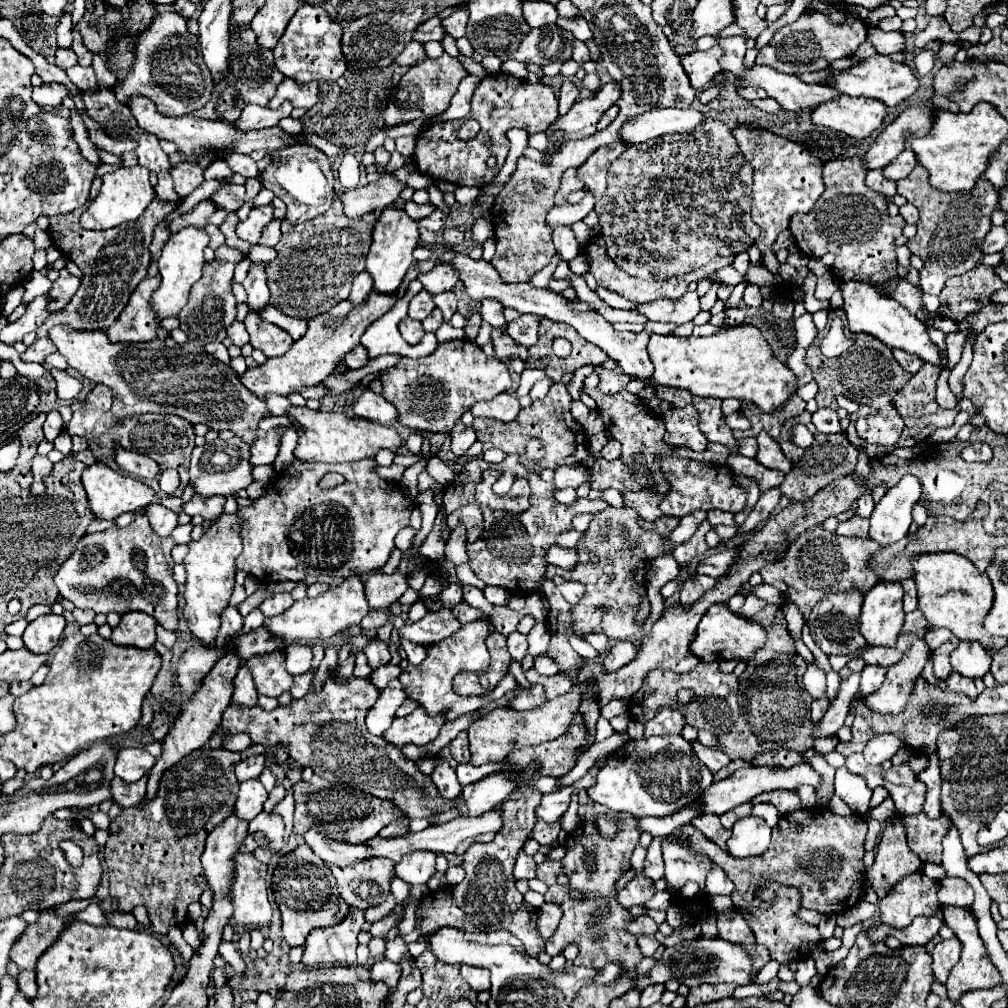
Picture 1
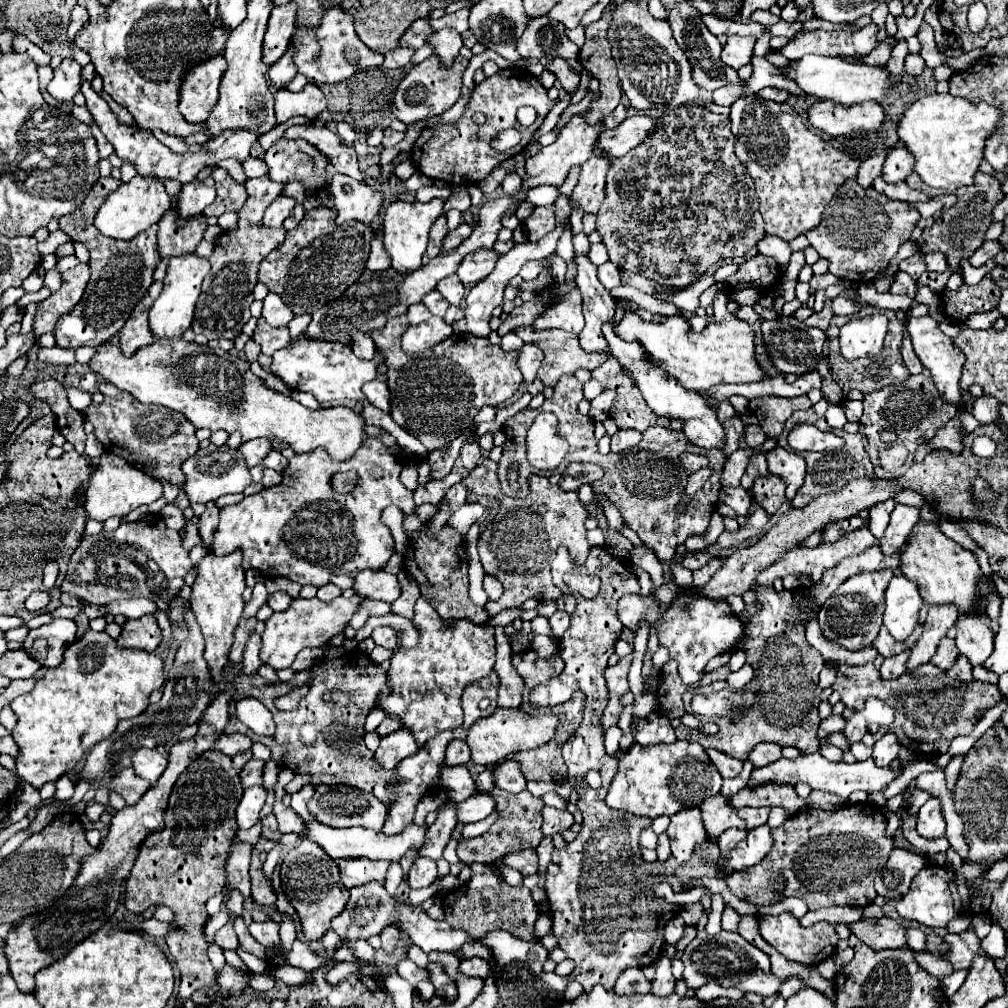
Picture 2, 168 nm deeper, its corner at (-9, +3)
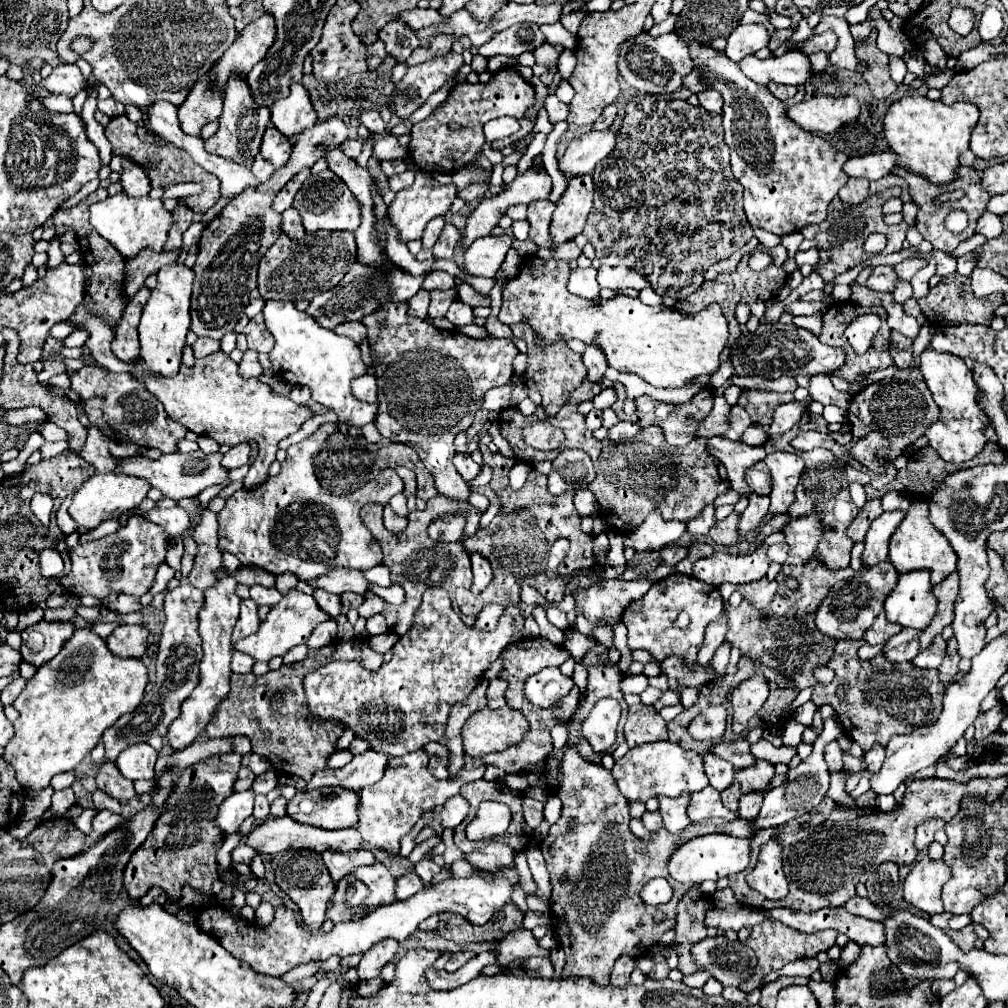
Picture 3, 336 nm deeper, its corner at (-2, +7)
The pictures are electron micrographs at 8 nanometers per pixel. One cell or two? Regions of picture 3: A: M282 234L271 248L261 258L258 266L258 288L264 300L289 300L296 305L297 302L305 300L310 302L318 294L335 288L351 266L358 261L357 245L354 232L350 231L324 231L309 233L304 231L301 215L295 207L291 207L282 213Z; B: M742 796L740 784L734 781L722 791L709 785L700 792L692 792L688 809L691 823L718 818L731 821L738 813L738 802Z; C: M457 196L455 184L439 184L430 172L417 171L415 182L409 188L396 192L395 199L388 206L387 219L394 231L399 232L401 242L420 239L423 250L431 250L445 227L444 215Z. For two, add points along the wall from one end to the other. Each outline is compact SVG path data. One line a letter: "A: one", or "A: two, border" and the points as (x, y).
A: two, border (304, 231), (303, 235), (298, 239), (294, 239), (284, 231), (282, 232)
B: two, border (720, 791), (721, 802), (736, 814)
C: two, border (443, 216), (436, 215), (425, 226), (420, 238)

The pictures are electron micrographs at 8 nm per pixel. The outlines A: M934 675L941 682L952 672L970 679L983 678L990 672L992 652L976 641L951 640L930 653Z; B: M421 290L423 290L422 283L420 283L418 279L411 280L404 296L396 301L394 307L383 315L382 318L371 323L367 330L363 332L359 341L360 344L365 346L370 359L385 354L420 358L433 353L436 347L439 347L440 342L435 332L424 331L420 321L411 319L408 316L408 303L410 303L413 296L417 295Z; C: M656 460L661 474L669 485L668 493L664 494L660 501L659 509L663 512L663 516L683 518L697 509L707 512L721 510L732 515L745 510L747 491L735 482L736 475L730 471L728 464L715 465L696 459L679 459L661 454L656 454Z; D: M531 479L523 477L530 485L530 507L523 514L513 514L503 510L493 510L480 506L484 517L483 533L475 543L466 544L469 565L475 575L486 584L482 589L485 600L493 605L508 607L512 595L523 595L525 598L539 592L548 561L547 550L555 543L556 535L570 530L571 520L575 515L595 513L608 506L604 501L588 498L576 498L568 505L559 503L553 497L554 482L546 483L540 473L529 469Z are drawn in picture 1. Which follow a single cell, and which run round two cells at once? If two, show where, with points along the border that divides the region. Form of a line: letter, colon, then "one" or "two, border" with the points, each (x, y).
A: two, border (957, 641), (955, 648), (949, 655), (950, 665), (954, 671)
B: two, border (407, 316), (397, 325), (401, 337), (406, 342), (417, 344), (426, 332)
C: one
D: two, border (486, 585), (502, 586), (511, 595)

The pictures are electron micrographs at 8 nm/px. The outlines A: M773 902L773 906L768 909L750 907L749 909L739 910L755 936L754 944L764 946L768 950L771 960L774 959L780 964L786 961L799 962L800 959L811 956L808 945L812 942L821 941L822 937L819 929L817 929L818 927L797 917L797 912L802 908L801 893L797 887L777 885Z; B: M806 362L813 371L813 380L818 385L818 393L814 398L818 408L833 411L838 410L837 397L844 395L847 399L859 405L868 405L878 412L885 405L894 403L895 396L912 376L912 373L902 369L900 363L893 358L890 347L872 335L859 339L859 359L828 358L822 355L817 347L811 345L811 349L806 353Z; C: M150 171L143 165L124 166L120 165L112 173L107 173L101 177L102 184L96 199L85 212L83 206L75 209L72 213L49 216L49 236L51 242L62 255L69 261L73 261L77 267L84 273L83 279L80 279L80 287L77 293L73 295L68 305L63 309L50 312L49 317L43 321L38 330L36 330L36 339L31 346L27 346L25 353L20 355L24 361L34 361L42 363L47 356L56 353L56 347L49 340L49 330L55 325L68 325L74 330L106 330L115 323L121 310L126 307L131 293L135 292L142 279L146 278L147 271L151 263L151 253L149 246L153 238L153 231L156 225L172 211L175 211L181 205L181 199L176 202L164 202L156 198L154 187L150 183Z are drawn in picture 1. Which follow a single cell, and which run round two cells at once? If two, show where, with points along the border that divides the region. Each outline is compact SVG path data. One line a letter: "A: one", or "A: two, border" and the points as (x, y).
A: one
B: one
C: two, border (155, 198), (133, 221), (105, 229), (85, 228), (79, 222), (83, 212)

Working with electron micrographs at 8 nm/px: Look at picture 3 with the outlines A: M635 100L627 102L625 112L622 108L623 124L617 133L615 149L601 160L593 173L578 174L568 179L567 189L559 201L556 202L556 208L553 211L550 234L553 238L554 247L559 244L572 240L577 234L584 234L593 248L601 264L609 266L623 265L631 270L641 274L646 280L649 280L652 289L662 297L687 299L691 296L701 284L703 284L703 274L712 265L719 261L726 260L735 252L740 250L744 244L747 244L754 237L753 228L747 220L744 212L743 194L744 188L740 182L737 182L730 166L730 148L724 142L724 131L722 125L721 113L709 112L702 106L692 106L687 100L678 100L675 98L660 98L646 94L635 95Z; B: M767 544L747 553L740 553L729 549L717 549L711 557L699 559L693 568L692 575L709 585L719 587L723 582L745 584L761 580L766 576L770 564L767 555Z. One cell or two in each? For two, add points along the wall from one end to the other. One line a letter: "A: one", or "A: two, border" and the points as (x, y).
A: two, border (592, 173), (592, 205), (588, 211), (582, 233)
B: one

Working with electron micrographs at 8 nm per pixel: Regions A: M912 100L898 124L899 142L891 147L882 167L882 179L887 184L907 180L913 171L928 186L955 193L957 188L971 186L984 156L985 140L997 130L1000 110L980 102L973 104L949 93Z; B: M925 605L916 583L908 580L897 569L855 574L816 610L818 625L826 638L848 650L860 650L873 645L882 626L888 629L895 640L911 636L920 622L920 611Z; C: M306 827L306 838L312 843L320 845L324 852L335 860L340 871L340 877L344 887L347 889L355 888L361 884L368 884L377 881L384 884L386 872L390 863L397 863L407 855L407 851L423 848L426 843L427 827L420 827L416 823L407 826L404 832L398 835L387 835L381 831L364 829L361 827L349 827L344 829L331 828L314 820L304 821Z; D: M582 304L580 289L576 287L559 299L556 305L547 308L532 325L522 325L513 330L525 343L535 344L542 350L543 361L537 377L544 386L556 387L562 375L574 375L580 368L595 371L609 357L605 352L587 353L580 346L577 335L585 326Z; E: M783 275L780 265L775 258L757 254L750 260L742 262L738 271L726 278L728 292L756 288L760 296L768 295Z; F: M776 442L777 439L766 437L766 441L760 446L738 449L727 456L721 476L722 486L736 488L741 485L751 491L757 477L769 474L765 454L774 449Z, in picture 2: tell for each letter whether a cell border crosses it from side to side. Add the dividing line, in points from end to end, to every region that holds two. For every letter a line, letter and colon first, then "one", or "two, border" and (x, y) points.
A: two, border (899, 141), (914, 158), (913, 170)
B: two, border (898, 572), (889, 580), (884, 591), (883, 625)
C: two, border (335, 861), (339, 858), (364, 857), (388, 859), (391, 862)
D: two, border (532, 325), (538, 330), (554, 327), (566, 329), (576, 336)
E: one
F: two, border (764, 455), (758, 453), (749, 460), (740, 480), (741, 484)

